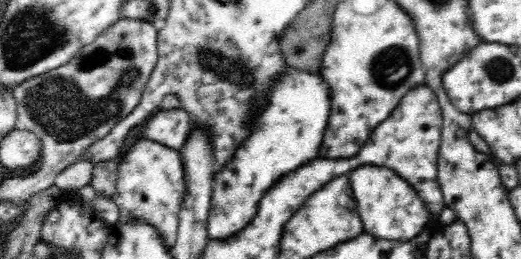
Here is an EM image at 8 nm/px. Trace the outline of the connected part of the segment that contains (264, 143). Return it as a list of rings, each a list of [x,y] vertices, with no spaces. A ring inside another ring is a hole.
[[[291,70],[271,91],[261,123],[237,150],[237,157],[214,175],[207,230],[211,240],[223,239],[253,221],[263,196],[285,175],[319,157],[331,115],[331,87],[319,74]]]

